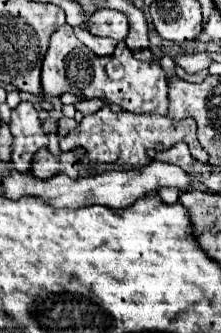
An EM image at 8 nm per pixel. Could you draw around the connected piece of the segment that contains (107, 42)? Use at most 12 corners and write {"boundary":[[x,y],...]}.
{"boundary":[[85,28],[74,33],[99,56],[113,54],[118,43],[112,38],[93,36]]}

